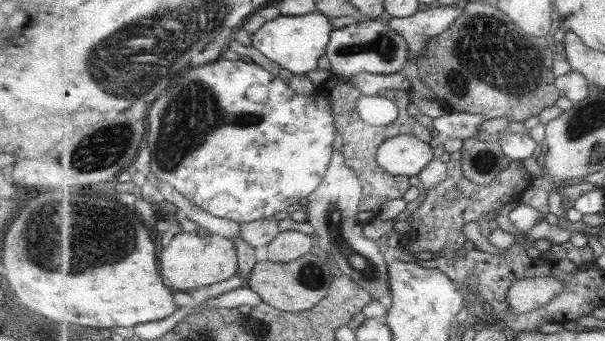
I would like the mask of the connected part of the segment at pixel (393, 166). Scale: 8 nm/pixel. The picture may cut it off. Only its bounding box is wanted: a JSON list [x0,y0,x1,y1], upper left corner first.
[378,134,436,176]

